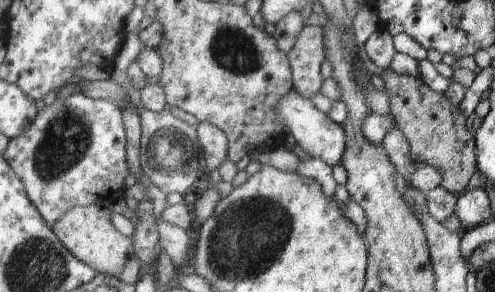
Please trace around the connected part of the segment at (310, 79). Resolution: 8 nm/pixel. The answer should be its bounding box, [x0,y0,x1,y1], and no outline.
[287,25,326,99]

